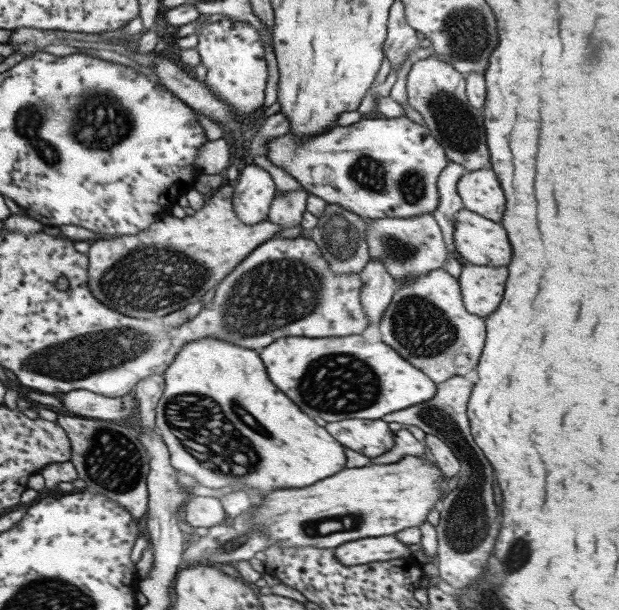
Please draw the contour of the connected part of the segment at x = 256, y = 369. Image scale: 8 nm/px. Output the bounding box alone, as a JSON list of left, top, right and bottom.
[157,337,346,492]

